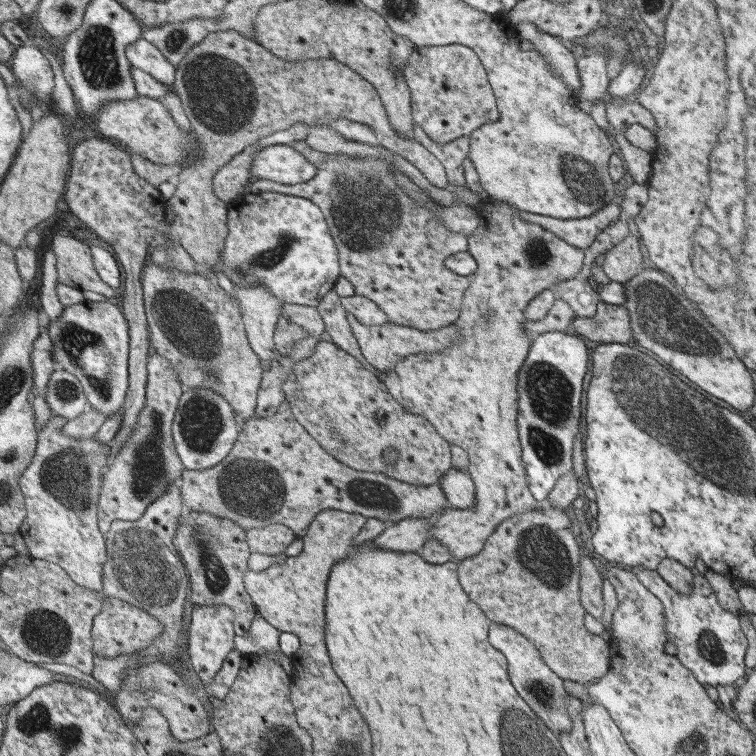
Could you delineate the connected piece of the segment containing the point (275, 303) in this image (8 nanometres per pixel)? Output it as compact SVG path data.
M233 284L233 296L240 305L240 313L244 321L244 329L247 333L248 343L253 353L260 356L263 362L268 362L267 368L274 365L281 356L275 350L275 326L279 322L283 302L273 296L263 284L239 285Z

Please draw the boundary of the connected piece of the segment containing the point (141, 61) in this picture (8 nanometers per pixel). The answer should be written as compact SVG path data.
M141 37L136 43L130 44L127 55L134 68L149 73L149 77L162 84L173 84L175 68L147 39Z

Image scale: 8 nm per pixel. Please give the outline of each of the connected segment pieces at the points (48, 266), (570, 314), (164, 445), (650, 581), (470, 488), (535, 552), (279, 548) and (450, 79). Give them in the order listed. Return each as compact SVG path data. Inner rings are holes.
M52 248L44 254L42 262L42 281L38 284L38 293L40 304L44 312L53 321L59 318L65 310L64 304L60 301L58 295L58 284L60 283L60 274L57 268L58 258Z
M556 297L554 303L548 308L547 314L541 320L527 320L526 330L528 336L533 339L544 332L564 332L573 318L575 318L573 309L565 304L565 301Z
M157 354L150 355L148 371L147 402L143 412L140 412L138 427L103 476L100 525L107 534L114 521L141 520L149 503L161 496L183 474L184 468L176 453L172 427L184 384L181 384L179 374L170 362Z
M647 568L633 569L639 583L663 605L663 628L667 630L668 641L677 647L677 660L685 668L692 669L693 676L700 684L712 687L720 685L726 689L741 678L745 672L744 654L748 645L746 636L741 634L735 615L719 606L713 590L703 575L693 571L691 593L677 593L657 572Z
M452 468L444 476L445 480L440 480L440 487L444 491L444 496L447 498L447 505L454 510L467 510L474 505L474 484L465 470Z
M545 501L540 508L505 518L487 536L478 554L457 563L461 589L481 592L471 596L485 608L485 616L513 628L536 645L544 663L562 680L587 686L609 670L609 644L583 628L583 608L579 606L579 548L563 510Z
M268 523L262 527L249 528L249 549L259 554L281 554L297 538L290 528L281 523Z
M461 44L416 47L419 52L417 72L429 82L423 104L419 96L412 97L413 120L436 144L445 144L472 133L485 122L495 122L498 112L486 74L477 55Z

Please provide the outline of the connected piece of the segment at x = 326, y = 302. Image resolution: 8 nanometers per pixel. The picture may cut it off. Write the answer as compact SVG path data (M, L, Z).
M333 290L324 295L316 308L324 321L324 331L329 334L330 341L340 350L356 357L365 368L372 366L361 356L357 341L352 335L351 327L346 319L346 310L340 301L340 296Z

